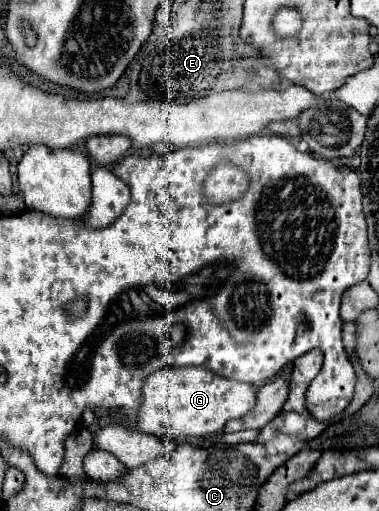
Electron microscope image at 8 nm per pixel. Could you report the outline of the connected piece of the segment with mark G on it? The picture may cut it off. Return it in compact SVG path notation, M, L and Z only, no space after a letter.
M161 367L143 383L143 405L137 429L157 437L207 437L221 433L229 419L247 415L255 407L255 387L225 379L203 367Z

